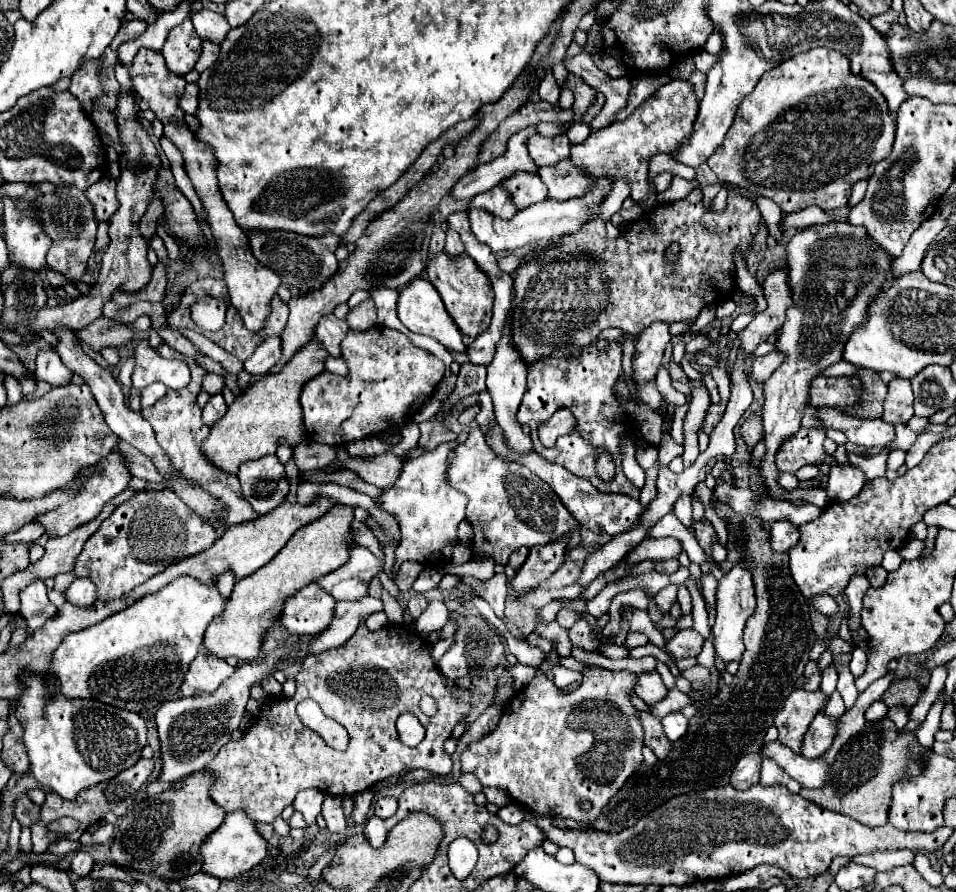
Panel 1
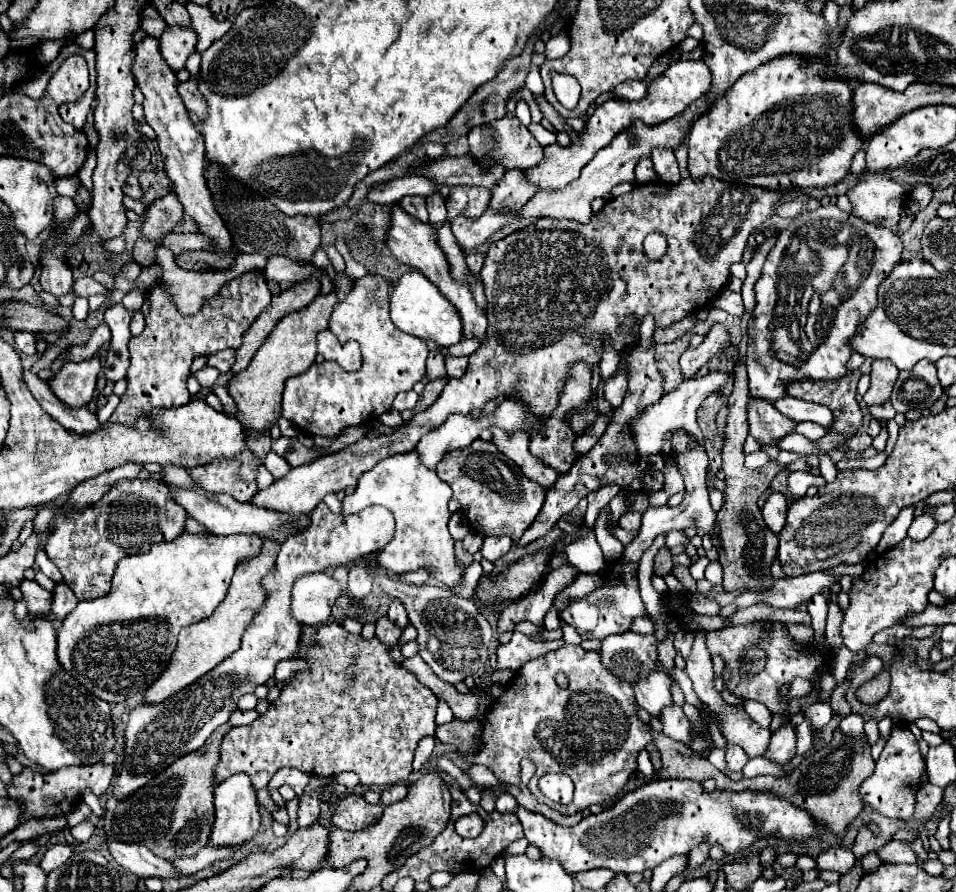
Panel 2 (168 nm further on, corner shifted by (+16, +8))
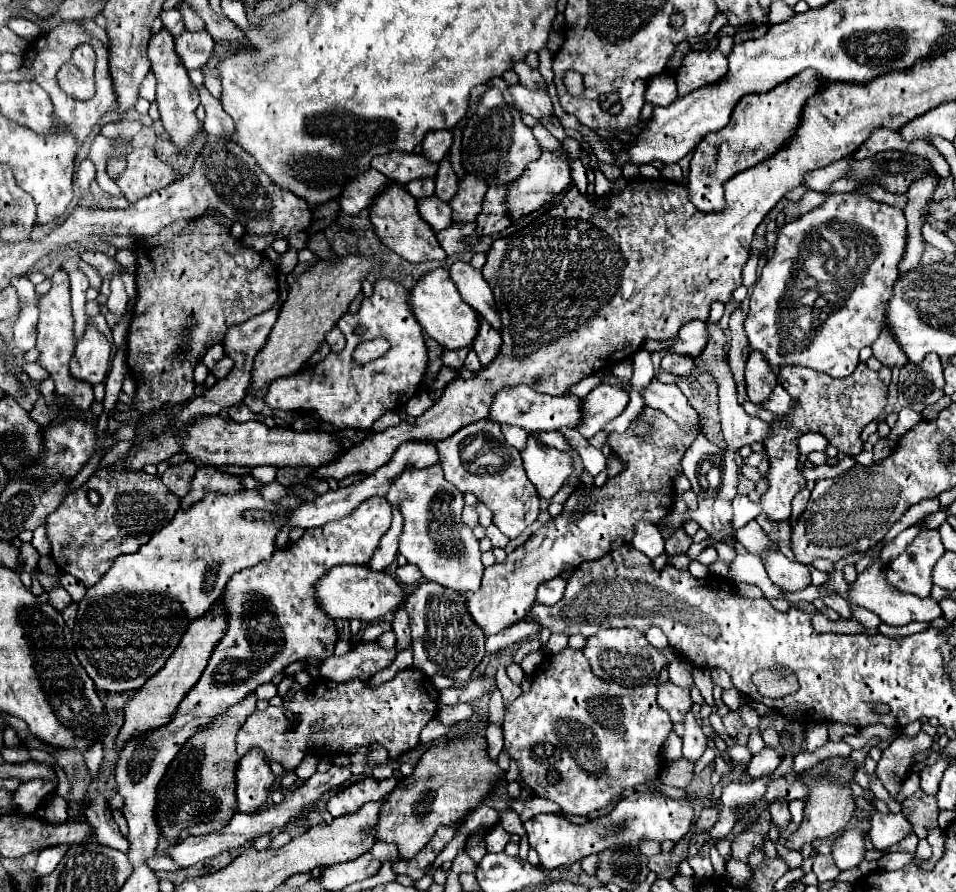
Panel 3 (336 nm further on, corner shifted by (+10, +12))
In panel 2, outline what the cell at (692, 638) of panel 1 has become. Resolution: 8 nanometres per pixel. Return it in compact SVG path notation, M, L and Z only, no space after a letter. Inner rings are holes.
M632 631L622 635L608 635L602 639L598 655L610 673L628 683L634 683L636 671L640 675L654 671L652 661L658 659L657 643L654 635L638 635Z

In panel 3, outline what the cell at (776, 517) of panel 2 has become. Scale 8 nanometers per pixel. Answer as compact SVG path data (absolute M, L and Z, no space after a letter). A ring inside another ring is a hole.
M862 361L858 363L854 375L844 379L832 379L824 373L798 365L782 367L778 377L782 387L790 389L790 397L794 397L798 407L792 413L784 415L782 423L772 423L772 435L764 441L766 455L770 459L770 471L768 471L770 489L768 493L762 495L760 507L762 513L772 517L774 521L786 521L790 519L790 507L794 495L804 487L804 477L798 471L796 439L806 431L824 433L828 439L832 439L832 445L838 451L846 455L858 455L862 451L860 433L870 421L874 421L884 411L888 387L878 379L878 373L872 371Z

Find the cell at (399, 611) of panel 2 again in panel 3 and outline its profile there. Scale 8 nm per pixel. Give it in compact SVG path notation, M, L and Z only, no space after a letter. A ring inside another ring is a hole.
M400 607L396 613L394 613L394 619L392 619L392 629L398 637L396 641L396 647L402 651L402 649L408 649L410 647L410 625L408 625L408 615L406 615L406 609Z

